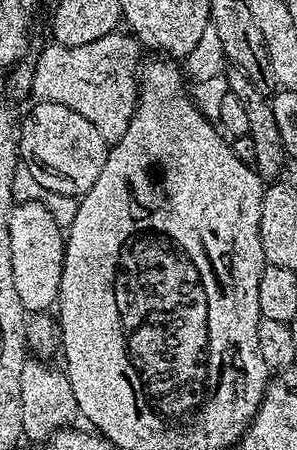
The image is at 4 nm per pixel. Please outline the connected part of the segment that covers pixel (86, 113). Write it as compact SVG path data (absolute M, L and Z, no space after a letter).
M116 31L104 38L96 38L96 42L88 42L88 46L72 46L71 48L50 42L47 43L47 48L39 54L38 60L33 61L33 95L38 100L60 102L68 106L68 110L76 110L76 114L88 118L88 122L92 122L92 126L100 130L100 138L104 138L107 142L113 142L122 137L124 130L128 130L128 122L132 122L134 111L138 108L140 45L133 35L122 35L121 31Z

